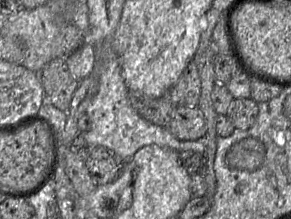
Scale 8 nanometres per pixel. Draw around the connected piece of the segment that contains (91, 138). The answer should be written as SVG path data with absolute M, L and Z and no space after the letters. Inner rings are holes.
M108 43L108 59L103 63L103 71L99 76L99 89L86 109L89 119L89 128L80 133L89 147L103 146L112 150L124 161L128 161L142 147L147 145L158 145L169 148L176 152L191 150L202 154L207 145L205 135L197 140L182 141L174 137L166 127L152 124L142 118L133 108L129 101L129 91L124 84L118 58Z

